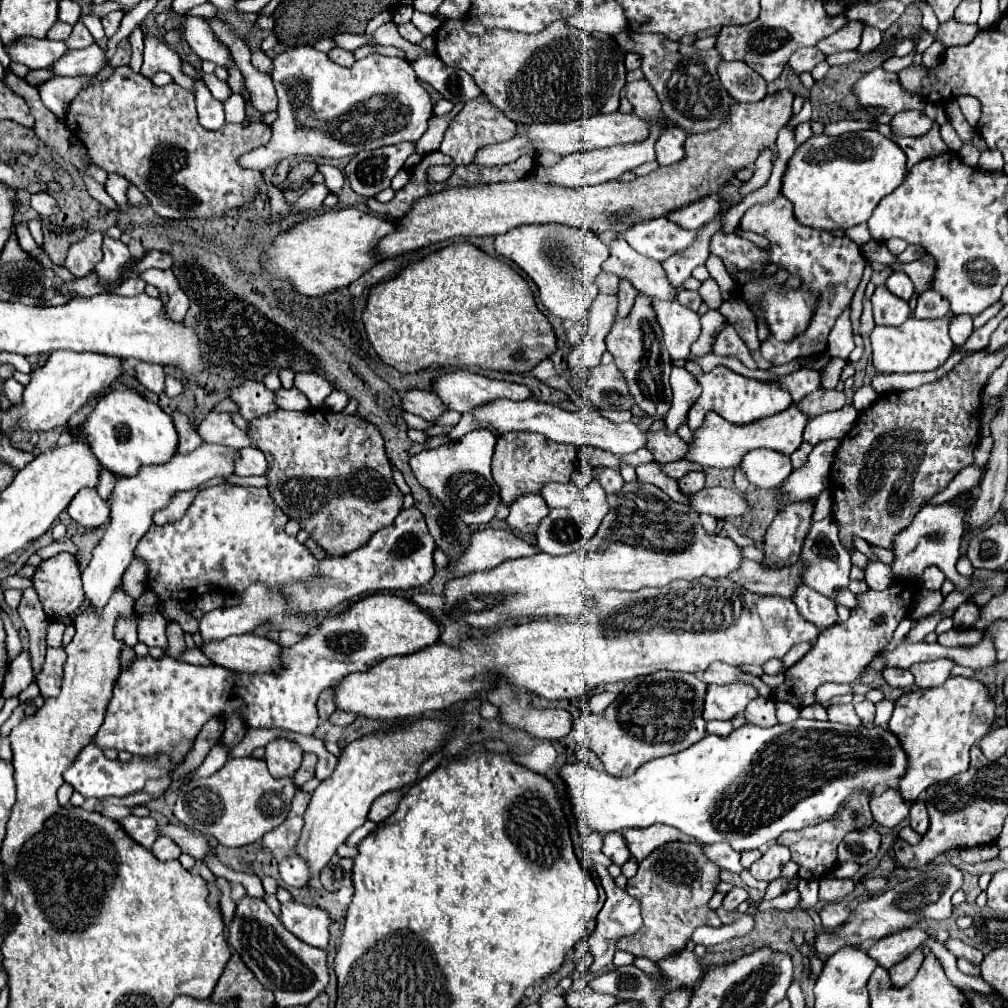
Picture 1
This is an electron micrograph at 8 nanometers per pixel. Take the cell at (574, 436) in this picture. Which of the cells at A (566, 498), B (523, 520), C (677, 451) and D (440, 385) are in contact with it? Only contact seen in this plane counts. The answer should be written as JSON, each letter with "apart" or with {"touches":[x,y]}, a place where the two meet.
{"A":"apart","B":"apart","C":{"touches":[646,438]},"D":{"touches":[500,399]}}

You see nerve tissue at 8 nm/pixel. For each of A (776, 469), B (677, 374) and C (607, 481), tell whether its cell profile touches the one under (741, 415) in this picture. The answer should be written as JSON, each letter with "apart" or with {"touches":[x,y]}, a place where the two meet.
{"A":"apart","B":{"touches":[699,393]},"C":"apart"}

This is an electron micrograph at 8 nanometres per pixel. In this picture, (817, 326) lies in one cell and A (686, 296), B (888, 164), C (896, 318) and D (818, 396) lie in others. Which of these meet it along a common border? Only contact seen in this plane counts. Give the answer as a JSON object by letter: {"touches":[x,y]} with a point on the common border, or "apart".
{"A":"apart","B":{"touches":[798,221]},"C":"apart","D":"apart"}

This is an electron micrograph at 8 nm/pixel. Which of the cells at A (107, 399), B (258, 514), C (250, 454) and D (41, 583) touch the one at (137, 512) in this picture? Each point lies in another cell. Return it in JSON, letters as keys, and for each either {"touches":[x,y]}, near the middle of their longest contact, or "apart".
{"A":{"touches":[148,465]},"B":{"touches":[140,539]},"C":{"touches":[235,461]},"D":{"touches":[82,586]}}

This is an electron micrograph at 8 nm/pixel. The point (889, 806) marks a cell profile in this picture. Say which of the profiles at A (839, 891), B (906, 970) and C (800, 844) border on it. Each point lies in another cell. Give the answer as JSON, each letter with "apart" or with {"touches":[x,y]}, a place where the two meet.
{"A":"apart","B":"apart","C":{"touches":[871,811]}}

